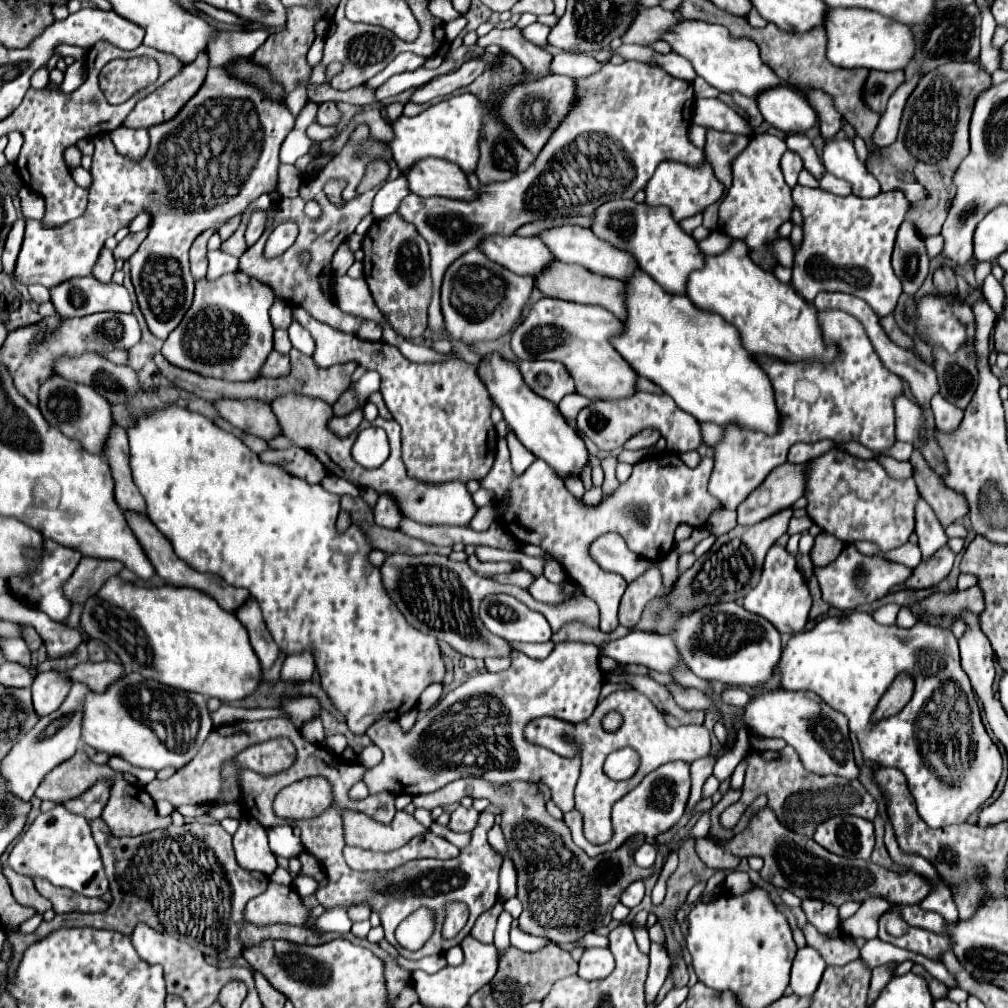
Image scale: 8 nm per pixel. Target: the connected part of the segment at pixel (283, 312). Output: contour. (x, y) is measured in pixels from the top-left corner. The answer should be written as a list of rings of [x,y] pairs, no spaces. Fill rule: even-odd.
[[[275,300],[269,310],[269,316],[273,328],[287,328],[291,324],[291,306],[285,300]]]

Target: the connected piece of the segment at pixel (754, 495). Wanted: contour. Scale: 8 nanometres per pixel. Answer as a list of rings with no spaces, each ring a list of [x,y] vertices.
[[[783,464],[775,468],[767,480],[751,492],[751,496],[737,508],[737,524],[751,526],[759,524],[767,516],[781,512],[793,506],[795,500],[803,496],[803,482],[805,482],[805,464]]]

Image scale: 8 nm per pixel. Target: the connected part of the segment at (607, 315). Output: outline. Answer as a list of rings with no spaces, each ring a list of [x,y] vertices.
[[[543,298],[533,304],[529,316],[513,330],[511,348],[519,360],[561,362],[575,380],[575,392],[585,398],[623,400],[637,392],[637,374],[611,344],[611,338],[619,336],[621,330],[623,322],[601,306]]]

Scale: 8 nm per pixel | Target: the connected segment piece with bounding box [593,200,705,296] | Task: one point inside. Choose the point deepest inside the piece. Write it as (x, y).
(663, 250)

